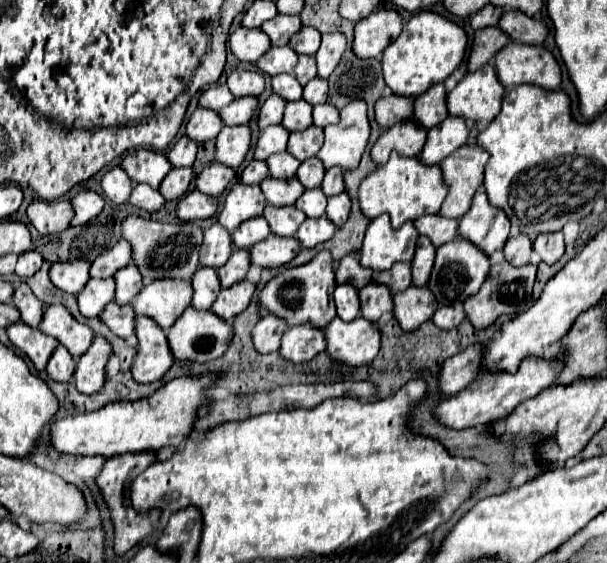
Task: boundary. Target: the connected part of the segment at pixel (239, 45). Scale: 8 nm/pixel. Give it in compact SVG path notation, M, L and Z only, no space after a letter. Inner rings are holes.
M238 27L230 35L228 45L236 59L248 63L256 63L256 59L260 59L260 55L264 55L270 49L270 41L268 37L264 37L260 29L246 29L246 27Z

